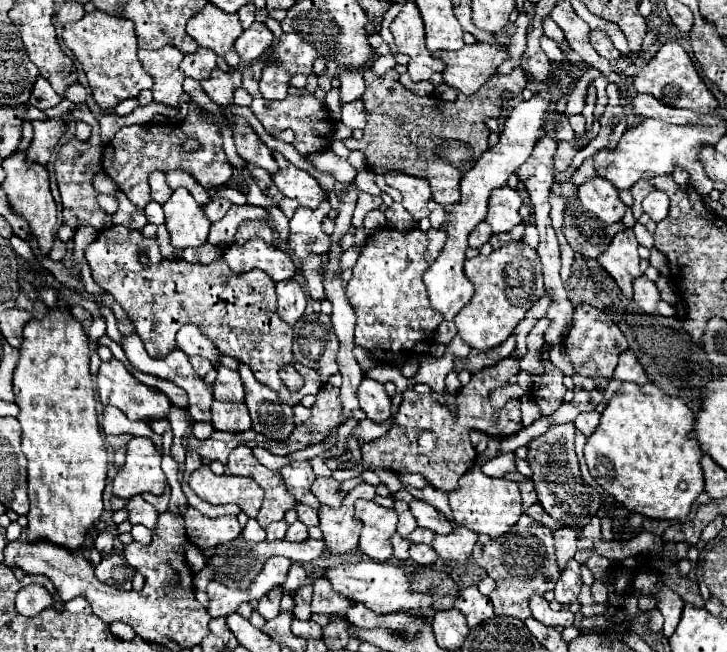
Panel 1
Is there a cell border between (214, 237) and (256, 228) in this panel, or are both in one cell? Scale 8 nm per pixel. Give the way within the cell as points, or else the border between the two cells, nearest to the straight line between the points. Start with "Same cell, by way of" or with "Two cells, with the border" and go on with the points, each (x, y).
Two cells, with the border (235, 244), (237, 228), (244, 221), (269, 221)

